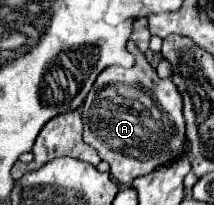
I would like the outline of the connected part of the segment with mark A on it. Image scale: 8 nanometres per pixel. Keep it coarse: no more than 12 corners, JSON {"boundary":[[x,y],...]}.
{"boundary":[[133,41],[81,109],[121,185],[185,145],[183,103]]}

